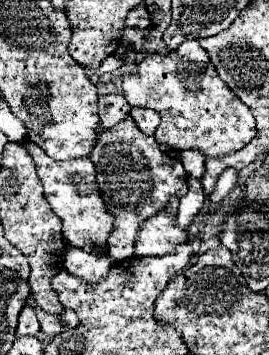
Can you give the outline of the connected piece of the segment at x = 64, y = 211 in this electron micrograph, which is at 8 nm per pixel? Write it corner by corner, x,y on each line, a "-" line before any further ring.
24,139
22,141
24,147
30,151
36,169
38,169
38,177
42,179
44,185
44,195
46,201
50,203
50,207
54,209
54,213
62,219
62,235
64,239
74,245
80,247
88,253
94,255
106,255
106,239
108,233
112,229
112,215
106,211
104,201
98,193
96,187
96,169
92,165
92,161
86,159
68,159
68,161
54,161
50,157
46,157
46,153
42,149
38,149
36,143

